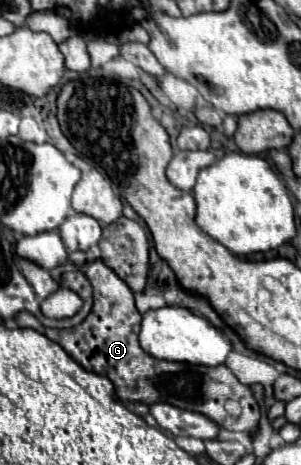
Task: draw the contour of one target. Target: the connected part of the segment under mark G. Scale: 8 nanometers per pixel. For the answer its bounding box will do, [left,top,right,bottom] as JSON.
[16,259,260,433]

